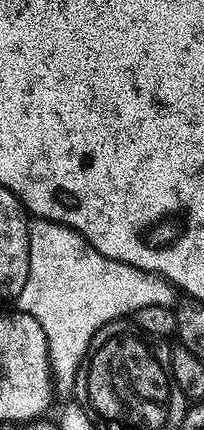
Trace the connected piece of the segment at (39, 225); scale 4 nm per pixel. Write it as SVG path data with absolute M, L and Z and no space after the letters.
M37 218L29 221L30 229L30 261L28 262L28 282L24 282L24 290L16 298L19 312L27 312L36 322L40 322L40 330L44 330L44 338L48 342L48 358L50 374L53 377L52 388L55 393L66 396L75 391L76 381L80 376L82 361L86 351L96 334L108 322L133 317L135 312L144 310L144 306L168 306L174 308L180 296L174 285L168 283L163 276L154 272L145 272L136 266L128 266L124 262L116 262L100 250L96 250L76 230L66 224L57 224L51 220Z

